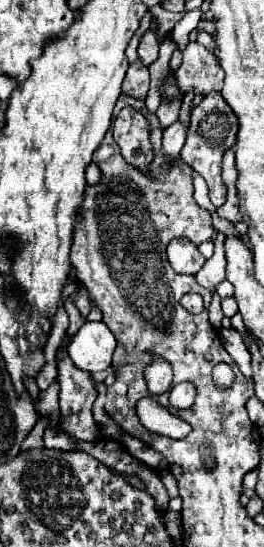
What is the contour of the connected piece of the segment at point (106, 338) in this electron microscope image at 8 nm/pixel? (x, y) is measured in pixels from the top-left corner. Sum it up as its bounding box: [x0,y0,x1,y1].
[67,322,115,374]

